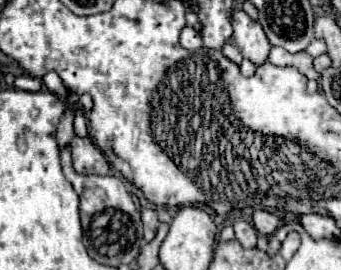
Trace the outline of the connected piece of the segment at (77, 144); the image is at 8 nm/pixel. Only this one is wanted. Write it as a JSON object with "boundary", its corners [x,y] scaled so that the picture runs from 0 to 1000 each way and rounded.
{"boundary":[[[220,504],[208,519],[208,563],[214,563],[214,622],[232,644],[320,644],[320,600],[308,570],[261,519]]]}

